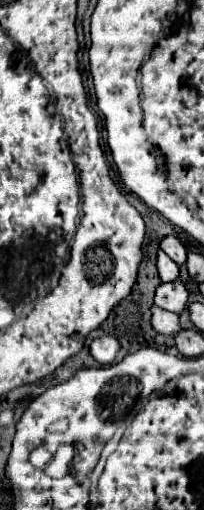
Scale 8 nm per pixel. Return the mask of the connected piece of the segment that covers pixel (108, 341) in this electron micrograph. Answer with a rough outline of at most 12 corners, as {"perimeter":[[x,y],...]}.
{"perimeter":[[98,337],[90,343],[92,357],[102,365],[114,361],[120,341]]}

